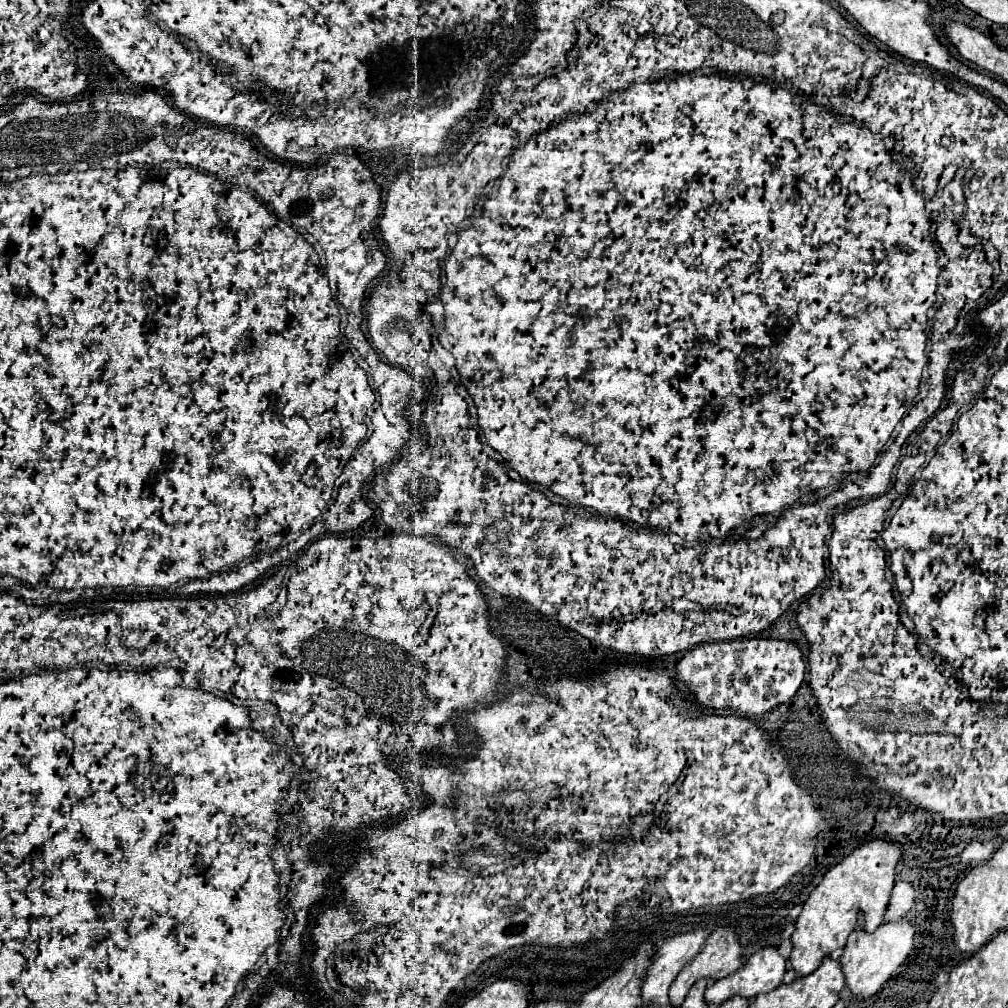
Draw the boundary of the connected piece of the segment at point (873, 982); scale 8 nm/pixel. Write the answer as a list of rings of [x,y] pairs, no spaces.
[[[899,919],[895,923],[883,923],[873,933],[865,933],[861,931],[861,927],[855,929],[847,939],[843,955],[839,957],[841,971],[845,975],[845,985],[851,991],[851,995],[863,997],[863,999],[869,999],[871,995],[875,995],[879,987],[895,973],[895,969],[909,955],[913,947],[913,935],[915,935],[913,923],[905,919]]]

